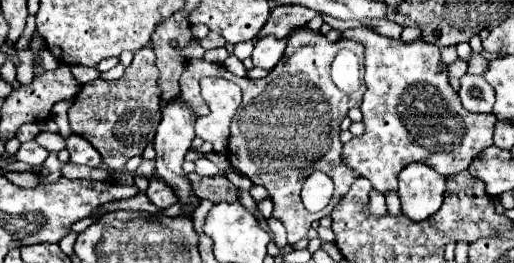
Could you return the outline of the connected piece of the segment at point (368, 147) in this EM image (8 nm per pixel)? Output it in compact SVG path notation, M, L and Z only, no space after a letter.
M368 27L360 29L348 29L342 33L346 39L354 39L364 45L364 81L368 91L364 93L364 101L360 105L360 111L364 115L364 135L350 139L350 143L342 149L342 163L354 171L358 171L362 177L366 177L372 187L386 193L390 189L398 187L398 173L412 161L422 161L430 167L434 167L444 177L454 175L470 165L474 155L482 151L484 147L492 145L492 129L496 123L494 113L470 113L462 107L458 93L448 83L448 73L444 71L440 49L430 45L412 41L402 43L388 37L382 37L374 33Z

